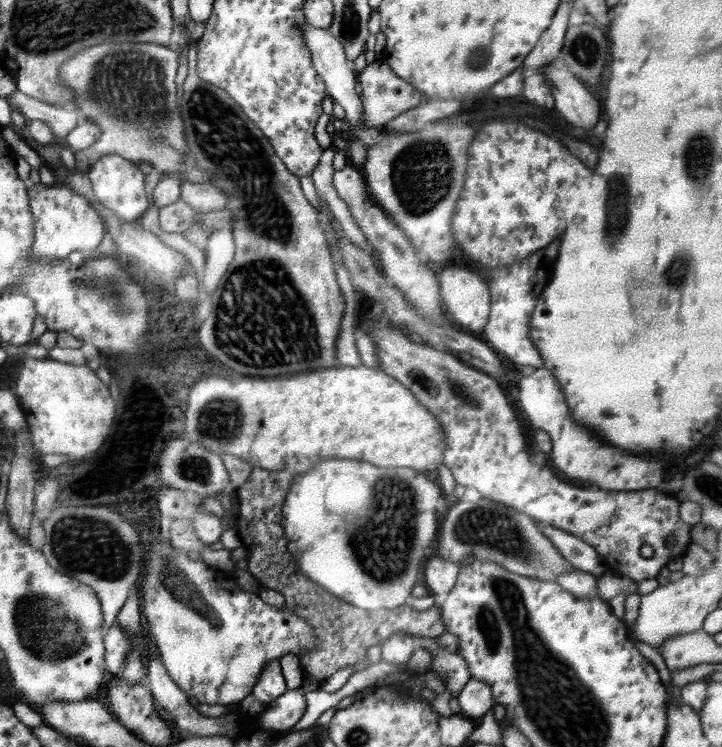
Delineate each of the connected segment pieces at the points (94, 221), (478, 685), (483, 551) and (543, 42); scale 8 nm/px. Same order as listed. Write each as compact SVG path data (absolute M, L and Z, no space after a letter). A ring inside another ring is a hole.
M40 182L29 184L28 198L35 227L34 246L31 249L33 258L62 260L74 251L89 255L100 246L104 238L104 224L82 195L59 182L52 185Z
M471 678L466 683L464 689L459 692L457 700L462 709L460 715L475 721L480 721L488 710L496 705L490 686L475 678Z
M482 497L478 502L449 501L449 509L440 521L436 547L439 556L459 564L466 558L492 560L508 572L555 582L557 574L571 570L571 564L561 557L549 538L538 530L537 521L505 504ZM510 524L510 526L496 526Z
M561 2L556 9L556 16L552 19L552 26L542 34L542 38L538 40L536 48L528 53L528 58L524 60L522 66L527 72L535 72L546 66L548 63L555 62L559 58L561 48L564 44L565 32L570 13L573 11L572 2Z

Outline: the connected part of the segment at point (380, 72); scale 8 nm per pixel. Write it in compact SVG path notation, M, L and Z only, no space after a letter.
M379 57L366 65L361 73L357 73L357 79L362 87L363 124L367 124L367 126L385 125L403 112L416 108L425 99L422 98L422 93L419 90L396 76L390 65Z

